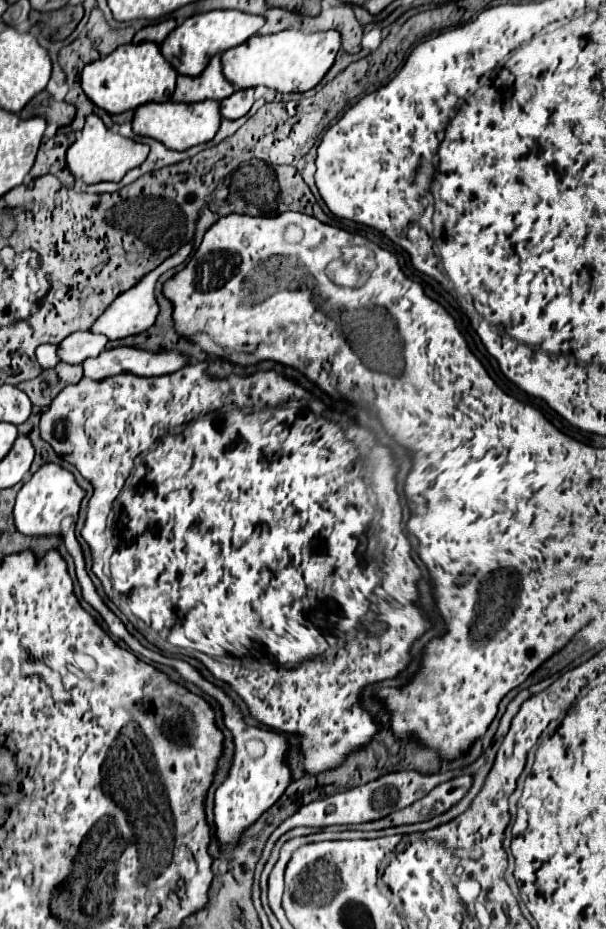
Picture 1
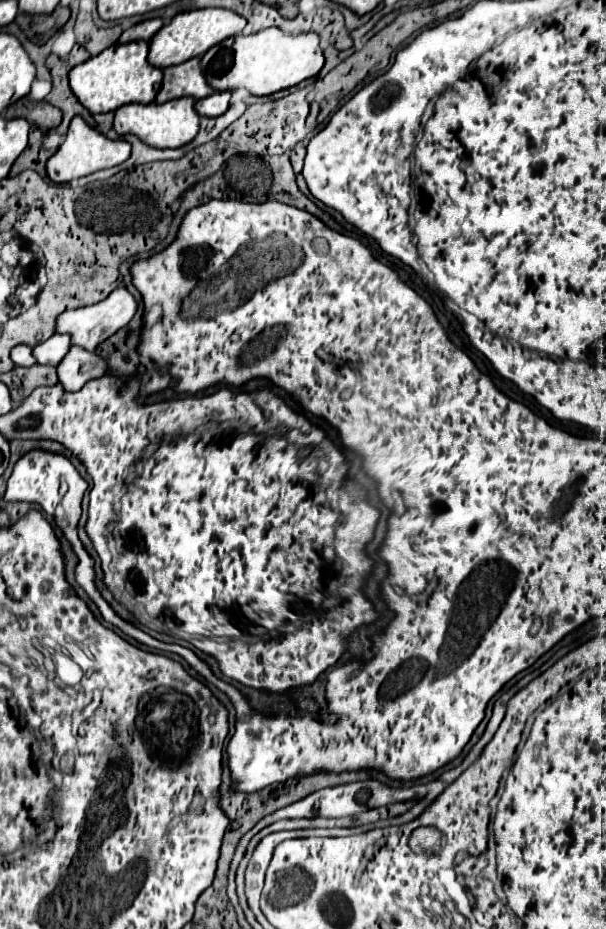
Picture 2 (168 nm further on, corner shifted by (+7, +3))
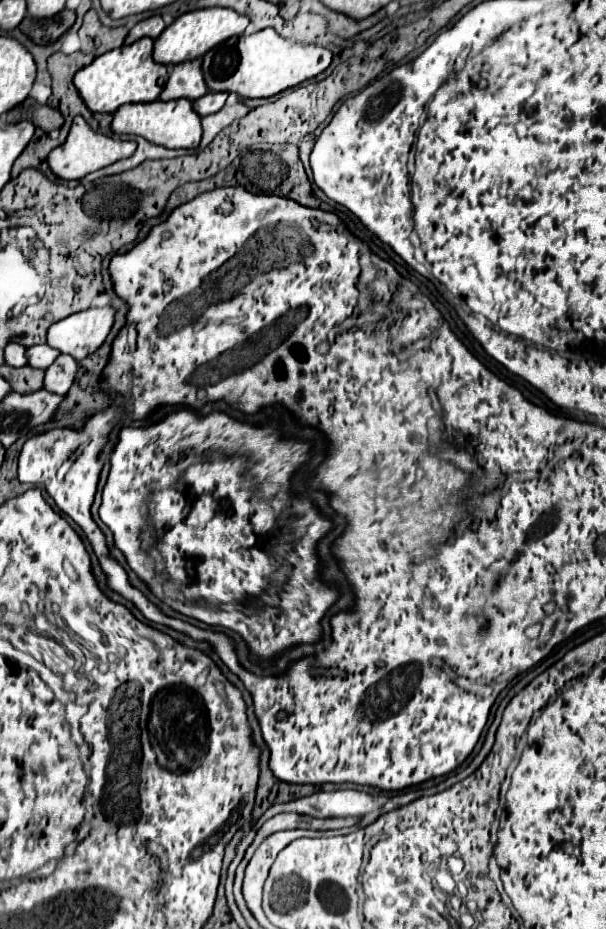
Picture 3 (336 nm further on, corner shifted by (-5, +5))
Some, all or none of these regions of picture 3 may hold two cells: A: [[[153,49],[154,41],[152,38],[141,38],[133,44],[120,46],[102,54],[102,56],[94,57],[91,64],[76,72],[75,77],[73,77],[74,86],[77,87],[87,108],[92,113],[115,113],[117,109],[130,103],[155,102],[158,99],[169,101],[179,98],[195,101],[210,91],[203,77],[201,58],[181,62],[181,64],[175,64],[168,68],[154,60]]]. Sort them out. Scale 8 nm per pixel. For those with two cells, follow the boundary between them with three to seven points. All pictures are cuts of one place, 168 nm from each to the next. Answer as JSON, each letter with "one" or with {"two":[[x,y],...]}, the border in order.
{"A":{"two":[[169,68],[166,81],[159,94],[160,98]]}}

